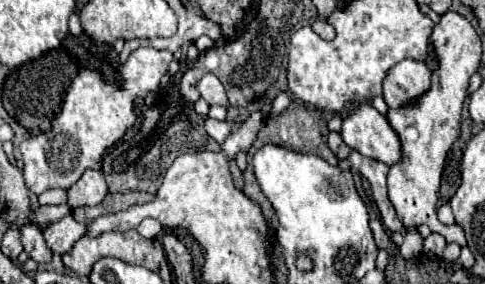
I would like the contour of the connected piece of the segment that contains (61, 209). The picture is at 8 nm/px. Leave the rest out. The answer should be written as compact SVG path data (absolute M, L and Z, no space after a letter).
M61 204L61 206L41 206L37 212L31 214L31 218L35 220L35 224L43 224L47 226L49 222L55 222L55 220L61 220L65 214L69 214L71 208L67 204Z

